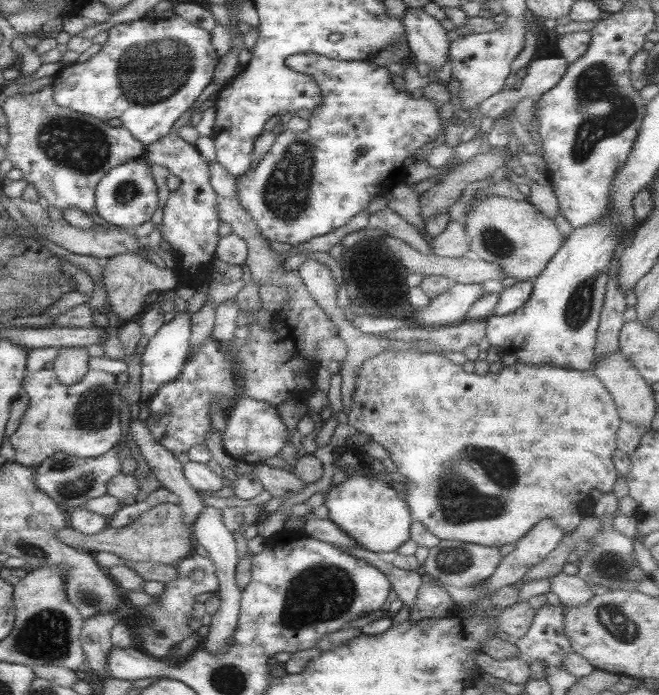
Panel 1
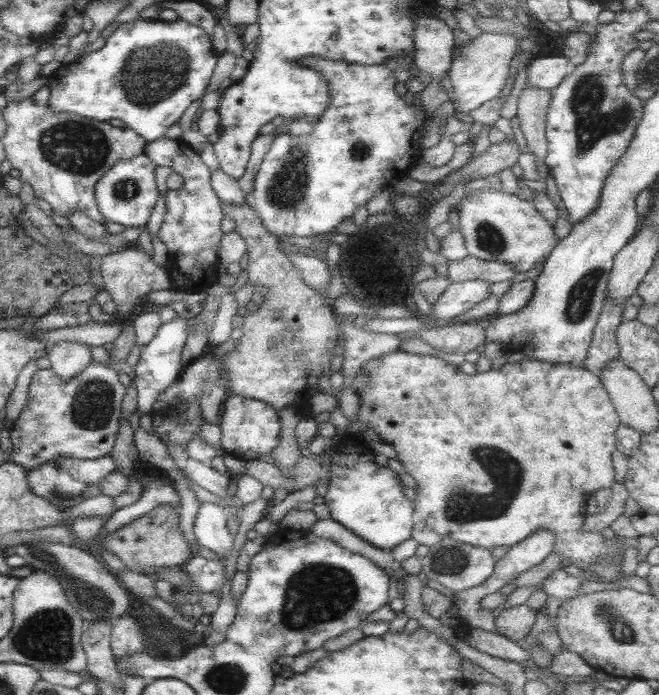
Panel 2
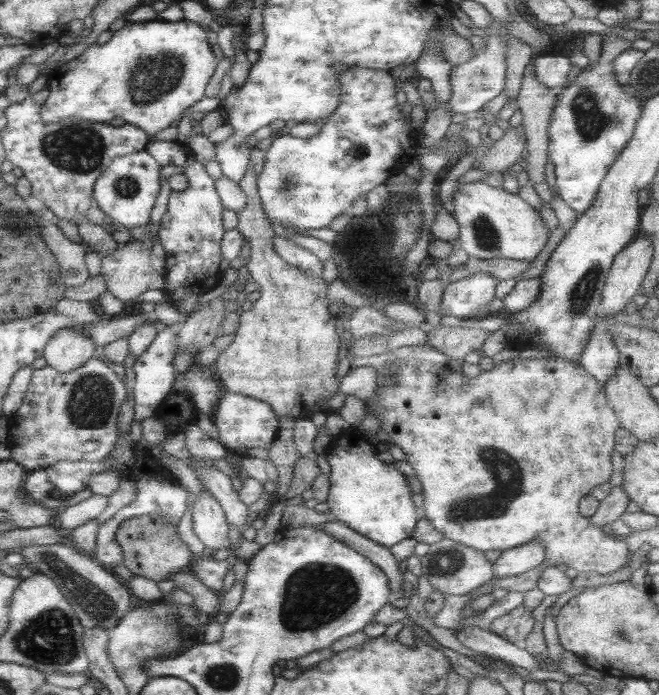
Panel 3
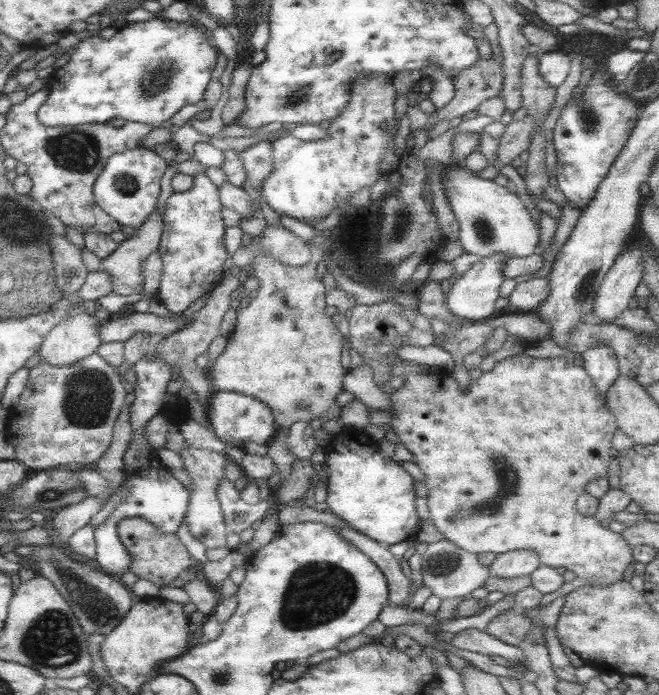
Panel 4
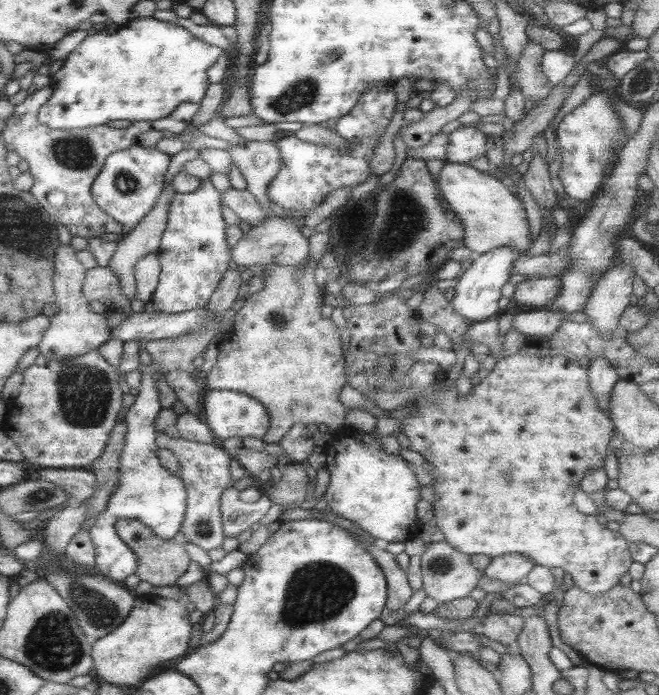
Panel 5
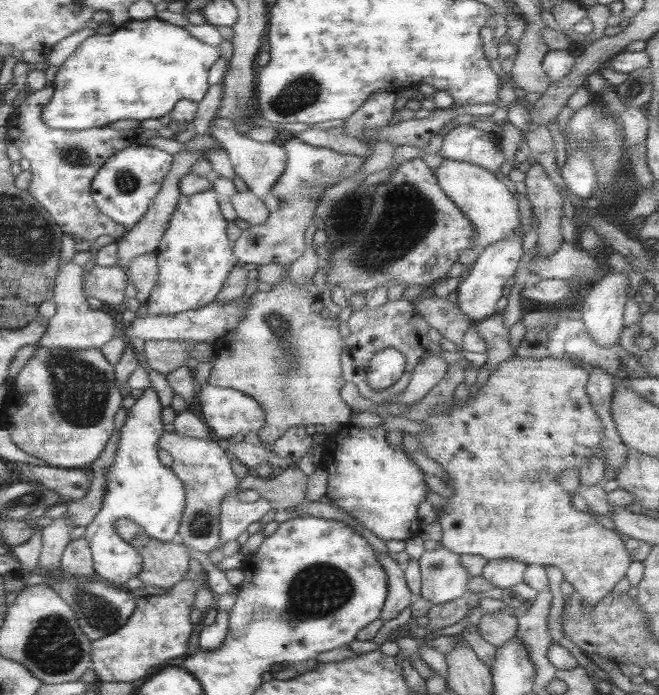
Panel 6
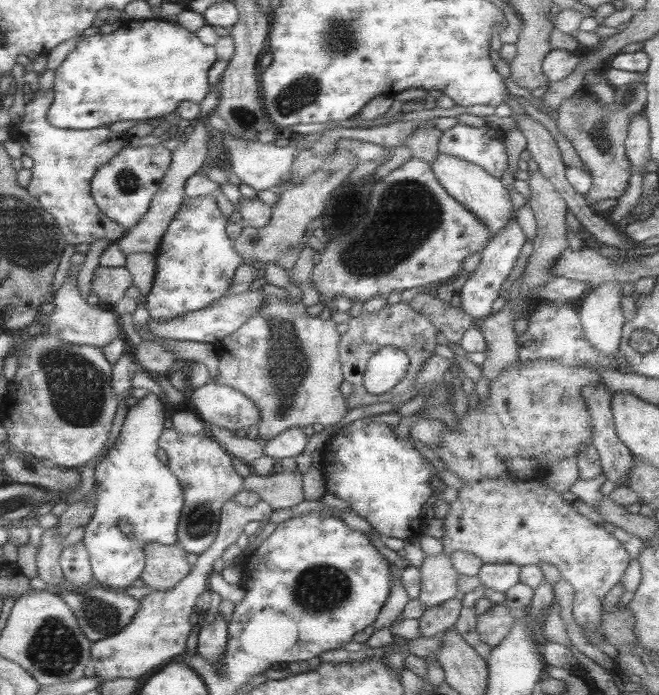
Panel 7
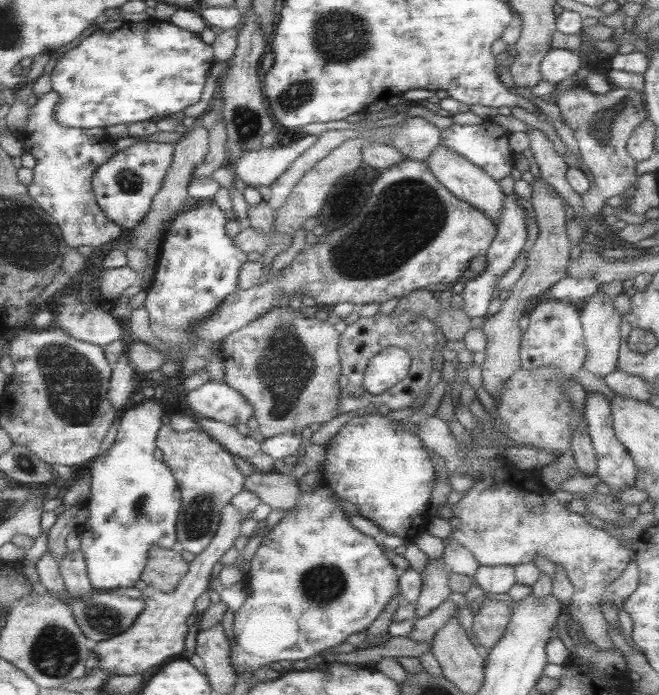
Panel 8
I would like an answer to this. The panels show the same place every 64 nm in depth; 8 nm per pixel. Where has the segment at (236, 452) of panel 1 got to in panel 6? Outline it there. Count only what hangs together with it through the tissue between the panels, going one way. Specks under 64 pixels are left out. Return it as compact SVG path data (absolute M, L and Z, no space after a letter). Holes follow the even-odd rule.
M202 385L201 392L196 393L196 411L203 422L211 428L214 438L227 439L241 432L246 435L248 432L258 432L264 424L266 417L264 411L254 398L238 390L228 388L216 388L216 386Z

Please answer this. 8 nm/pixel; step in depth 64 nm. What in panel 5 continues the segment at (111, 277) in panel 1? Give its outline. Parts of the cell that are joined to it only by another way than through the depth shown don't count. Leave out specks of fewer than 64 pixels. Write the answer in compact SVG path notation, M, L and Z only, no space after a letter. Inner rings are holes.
M171 182L170 185L163 187L163 191L156 199L154 206L148 211L148 214L144 216L143 220L138 223L126 237L122 236L117 241L116 250L108 263L108 267L110 267L118 275L121 282L122 292L128 298L135 296L137 289L136 281L134 280L134 265L138 262L138 260L140 260L140 258L142 258L142 256L157 252L162 233L167 229L169 208L176 193L177 192L171 185Z

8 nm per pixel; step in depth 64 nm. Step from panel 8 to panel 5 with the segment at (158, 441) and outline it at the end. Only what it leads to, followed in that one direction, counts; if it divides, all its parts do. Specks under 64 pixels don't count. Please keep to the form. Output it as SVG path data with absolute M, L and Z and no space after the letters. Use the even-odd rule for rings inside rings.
M164 434L158 438L158 448L168 448L178 458L180 479L186 486L187 505L179 531L188 542L206 552L220 548L225 538L221 521L221 496L236 482L229 470L232 456L228 455L223 447L202 444L182 437L170 438Z

